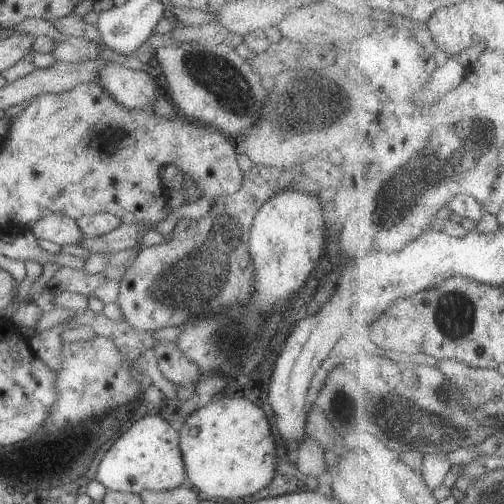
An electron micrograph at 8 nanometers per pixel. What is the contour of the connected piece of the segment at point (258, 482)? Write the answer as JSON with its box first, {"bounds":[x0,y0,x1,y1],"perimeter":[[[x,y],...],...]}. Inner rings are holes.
{"bounds":[178,394,278,500],"perimeter":[[[223,394],[212,399],[205,406],[198,406],[179,426],[178,448],[180,450],[185,476],[191,486],[218,500],[237,500],[251,496],[265,488],[278,469],[275,456],[275,442],[269,430],[267,418],[261,408],[245,397],[228,398]]]}

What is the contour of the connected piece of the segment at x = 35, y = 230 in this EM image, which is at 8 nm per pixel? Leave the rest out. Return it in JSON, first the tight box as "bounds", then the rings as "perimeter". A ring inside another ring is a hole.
{"bounds":[29,212,84,247],"perimeter":[[[53,212],[43,214],[39,220],[33,222],[29,230],[35,239],[43,239],[49,245],[54,243],[61,247],[78,245],[84,239],[73,219]]]}

